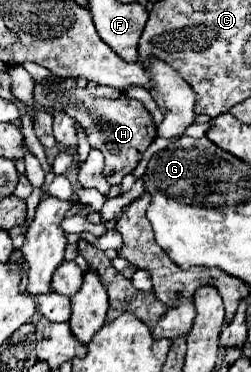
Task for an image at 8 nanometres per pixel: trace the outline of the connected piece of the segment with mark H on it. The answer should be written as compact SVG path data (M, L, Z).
M51 75L47 81L35 83L33 99L37 109L43 109L47 113L65 111L69 117L75 119L75 123L83 127L83 131L87 133L89 145L93 149L99 149L105 155L105 177L111 185L119 185L123 177L137 167L145 149L153 143L157 135L157 125L141 101L131 99L125 93L121 93L119 99L93 97L83 87L79 87L77 81L71 77L63 79L63 77Z

